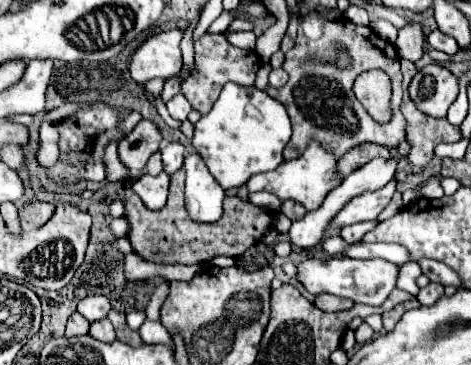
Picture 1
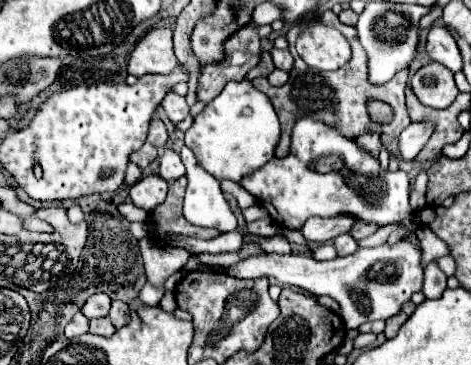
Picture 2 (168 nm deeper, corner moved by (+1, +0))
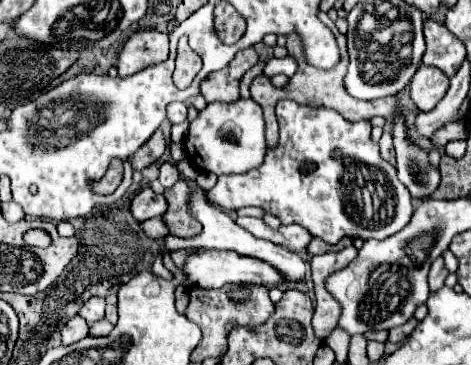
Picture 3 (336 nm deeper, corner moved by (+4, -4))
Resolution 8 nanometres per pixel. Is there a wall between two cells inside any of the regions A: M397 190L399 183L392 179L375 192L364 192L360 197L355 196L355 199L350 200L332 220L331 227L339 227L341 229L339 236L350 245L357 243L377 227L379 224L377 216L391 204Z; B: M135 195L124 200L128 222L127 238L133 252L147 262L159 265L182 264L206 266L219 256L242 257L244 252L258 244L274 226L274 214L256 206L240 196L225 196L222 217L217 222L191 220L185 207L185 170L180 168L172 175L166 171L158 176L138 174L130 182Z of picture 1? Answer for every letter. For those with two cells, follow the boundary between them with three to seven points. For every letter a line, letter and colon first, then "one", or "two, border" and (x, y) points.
A: two, border (376, 219), (350, 223), (344, 225), (341, 229)
B: two, border (169, 175), (166, 202), (160, 209), (150, 209), (135, 195)

